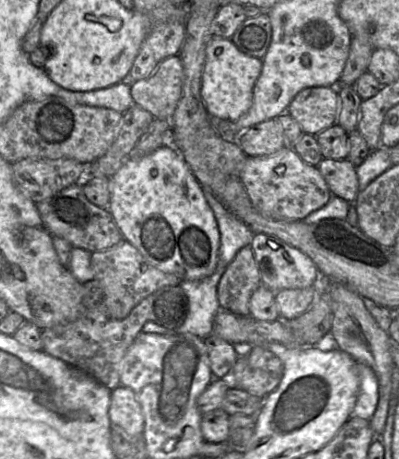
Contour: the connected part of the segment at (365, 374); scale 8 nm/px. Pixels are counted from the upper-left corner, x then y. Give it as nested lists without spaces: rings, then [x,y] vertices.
[[[357,362],[357,367],[360,389],[356,404],[351,412],[351,417],[370,420],[378,404],[378,380],[374,371],[369,366]]]

